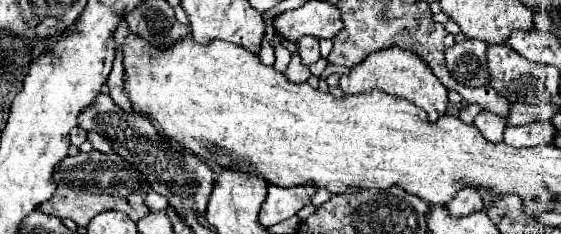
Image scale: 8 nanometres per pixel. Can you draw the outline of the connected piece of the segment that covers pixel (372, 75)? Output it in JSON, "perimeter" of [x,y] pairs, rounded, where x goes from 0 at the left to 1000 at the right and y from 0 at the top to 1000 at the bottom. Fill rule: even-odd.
{"perimeter":[[[706,197],[677,214],[674,231],[663,231],[663,248],[652,248],[652,265],[645,265],[645,282],[631,282],[624,316],[606,325],[606,376],[620,410],[663,393],[667,376],[674,376],[688,402],[731,427],[742,453],[759,470],[766,521],[777,521],[784,496],[791,496],[799,462],[799,385],[781,350],[781,333],[774,333],[774,316],[766,316],[766,291],[759,282],[759,265],[752,265],[742,231],[709,214]]]}

